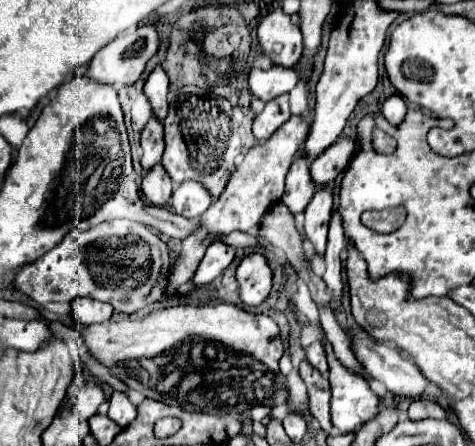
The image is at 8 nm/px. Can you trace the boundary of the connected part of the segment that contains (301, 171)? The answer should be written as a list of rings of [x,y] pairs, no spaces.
[[[300,157],[298,161],[294,161],[294,165],[288,171],[286,191],[284,191],[284,197],[280,201],[288,207],[288,211],[292,215],[298,215],[306,209],[314,191],[316,189],[312,185],[312,179],[310,179],[310,173],[308,173],[308,159]]]

